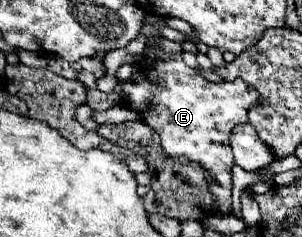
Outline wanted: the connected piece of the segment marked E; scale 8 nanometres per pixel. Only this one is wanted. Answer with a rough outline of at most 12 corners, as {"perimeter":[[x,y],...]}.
{"perimeter":[[156,51],[122,85],[168,155],[204,165],[230,213],[228,137],[260,101]]}

